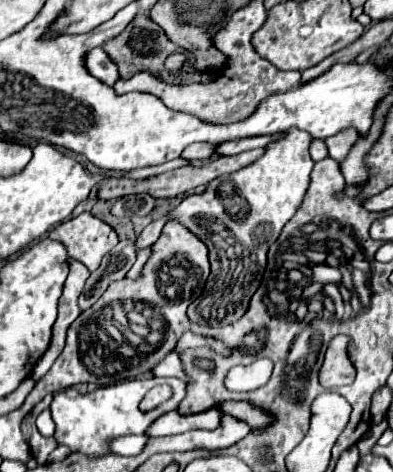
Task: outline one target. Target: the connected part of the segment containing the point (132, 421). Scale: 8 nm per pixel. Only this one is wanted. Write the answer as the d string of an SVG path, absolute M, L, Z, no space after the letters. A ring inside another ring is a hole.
M136 378L136 380L122 380L116 384L100 386L96 390L90 390L86 394L78 392L76 388L66 388L58 394L54 394L54 400L50 404L52 410L52 420L56 422L56 432L54 438L68 446L72 452L80 452L86 456L102 456L108 454L108 442L118 436L126 434L144 434L146 428L162 414L176 410L178 402L184 398L184 388L186 384L180 378ZM160 384L168 384L172 388L172 396L156 406L150 412L142 412L138 408L140 400L144 394Z

